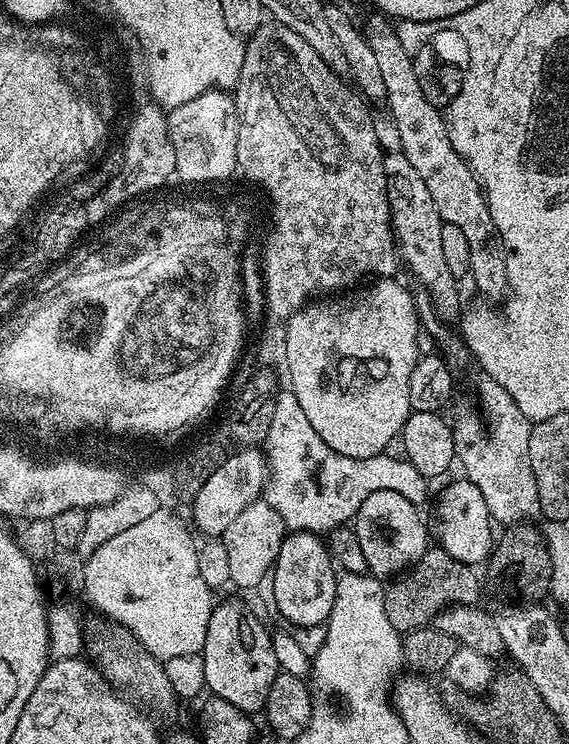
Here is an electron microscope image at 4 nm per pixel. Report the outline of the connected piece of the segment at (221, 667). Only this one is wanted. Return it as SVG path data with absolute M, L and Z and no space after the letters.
M224 600L220 604L219 601L210 614L210 626L206 626L206 642L202 653L207 691L230 702L230 706L238 706L238 710L249 714L259 713L278 671L274 658L276 647L258 617L232 617L231 602Z

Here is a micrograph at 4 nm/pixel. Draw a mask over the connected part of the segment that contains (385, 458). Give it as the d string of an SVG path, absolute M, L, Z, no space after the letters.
M290 390L277 391L274 419L270 422L270 434L264 439L262 448L268 458L270 477L268 483L264 485L262 498L278 512L288 532L328 534L345 522L351 521L362 506L362 502L378 490L397 491L403 498L417 506L423 506L428 500L428 484L424 481L427 480L425 473L419 472L407 458L381 454L365 460L351 460L330 450L330 446L326 446L322 438L318 438L318 430L310 426L310 418L306 418L302 406L298 406L298 398Z

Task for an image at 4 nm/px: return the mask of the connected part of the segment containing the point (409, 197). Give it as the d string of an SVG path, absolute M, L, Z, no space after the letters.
M393 152L393 156L391 153L384 157L384 172L388 176L388 208L392 211L391 229L398 245L399 259L403 263L405 260L409 270L420 279L419 287L427 291L436 315L445 322L452 322L452 319L455 321L461 315L460 292L456 289L458 278L450 274L446 257L442 255L444 219L438 214L438 206L434 206L434 198L430 198L430 190L426 190L426 182L422 182L414 166L410 166L403 152Z

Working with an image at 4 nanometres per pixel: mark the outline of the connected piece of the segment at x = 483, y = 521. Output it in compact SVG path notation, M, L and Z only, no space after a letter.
M459 478L450 483L440 494L434 510L434 524L431 523L430 532L435 543L446 550L452 558L457 558L463 564L480 566L491 557L494 547L493 521L478 486L466 478Z

